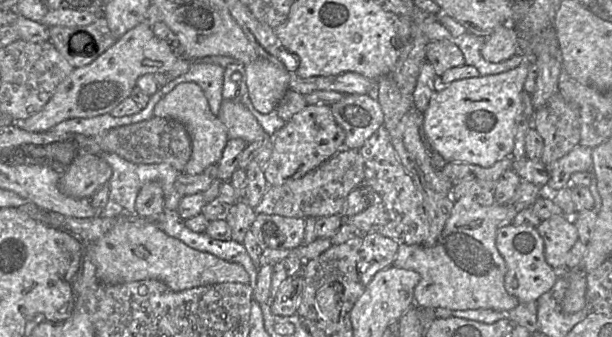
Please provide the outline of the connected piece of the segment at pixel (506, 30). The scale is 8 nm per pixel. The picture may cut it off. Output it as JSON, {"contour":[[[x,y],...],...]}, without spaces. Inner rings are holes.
{"contour":[[[511,23],[500,26],[487,38],[482,57],[492,63],[502,62],[518,53],[518,33]]]}

